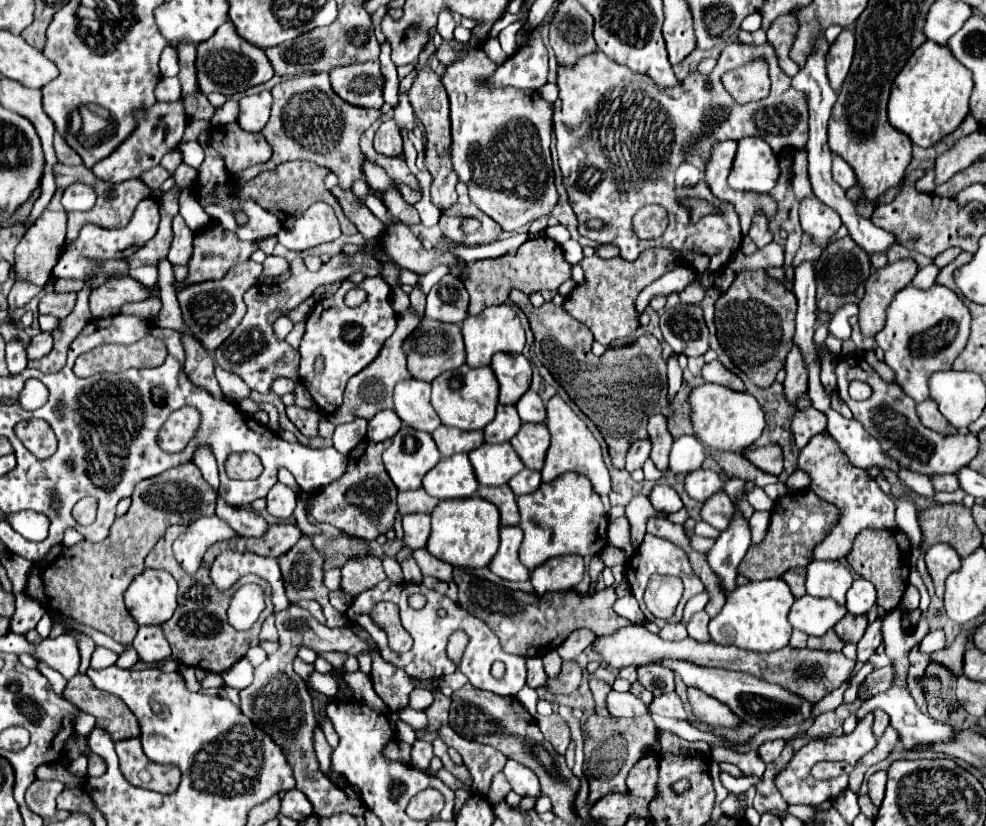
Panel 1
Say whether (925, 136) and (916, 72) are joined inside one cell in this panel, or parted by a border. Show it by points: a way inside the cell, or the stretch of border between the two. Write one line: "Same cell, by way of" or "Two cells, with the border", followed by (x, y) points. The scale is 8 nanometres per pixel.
Same cell, by way of (928, 131)

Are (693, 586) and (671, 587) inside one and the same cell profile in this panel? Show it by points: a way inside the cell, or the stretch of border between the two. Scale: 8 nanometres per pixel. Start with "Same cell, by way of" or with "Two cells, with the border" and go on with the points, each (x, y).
Two cells, with the border (673, 615), (677, 605), (681, 602), (682, 594), (684, 594), (684, 584), (682, 584), (681, 578), (654, 575), (646, 586), (645, 594)

